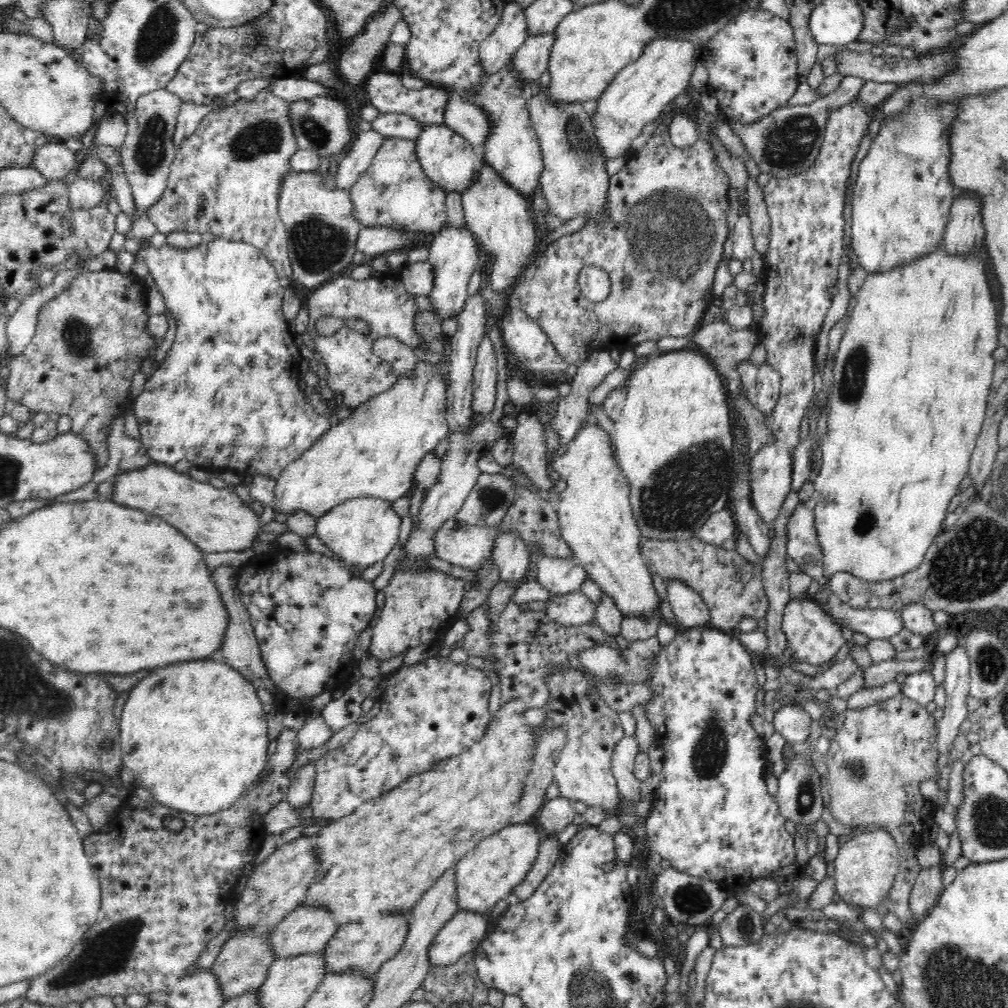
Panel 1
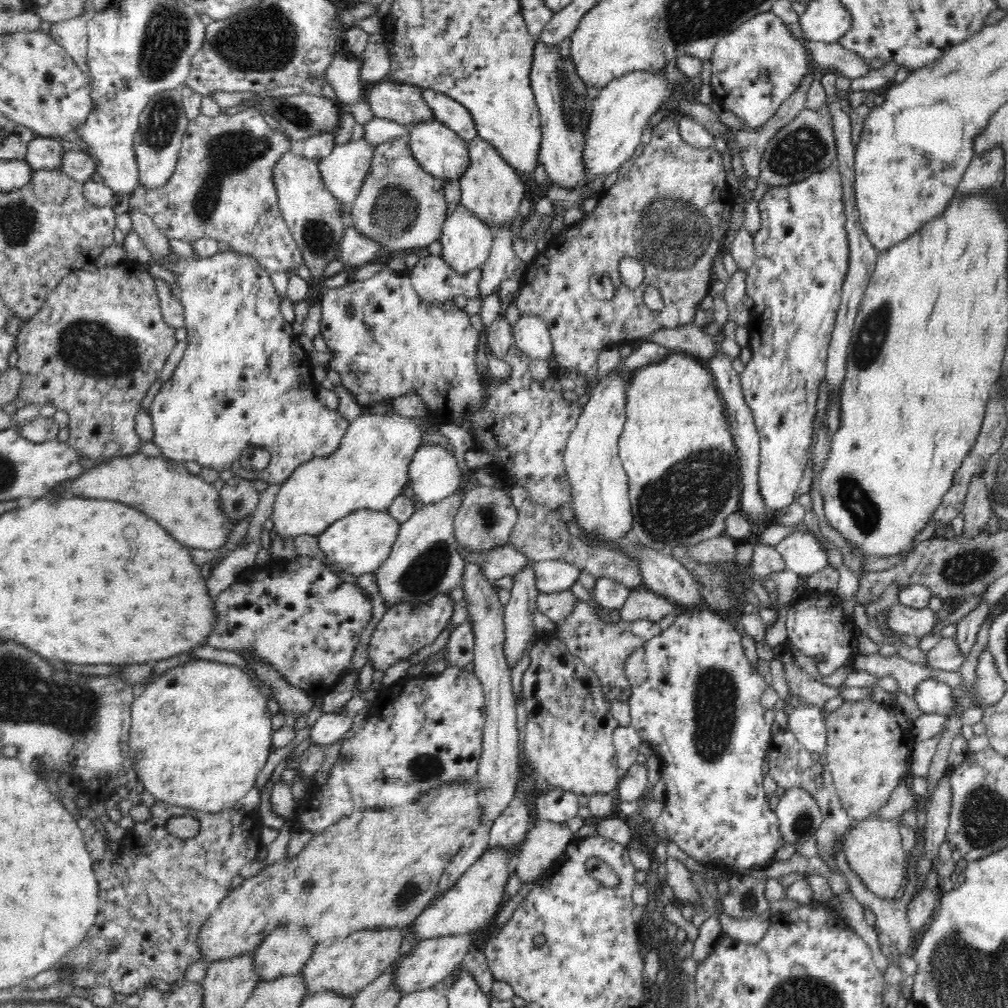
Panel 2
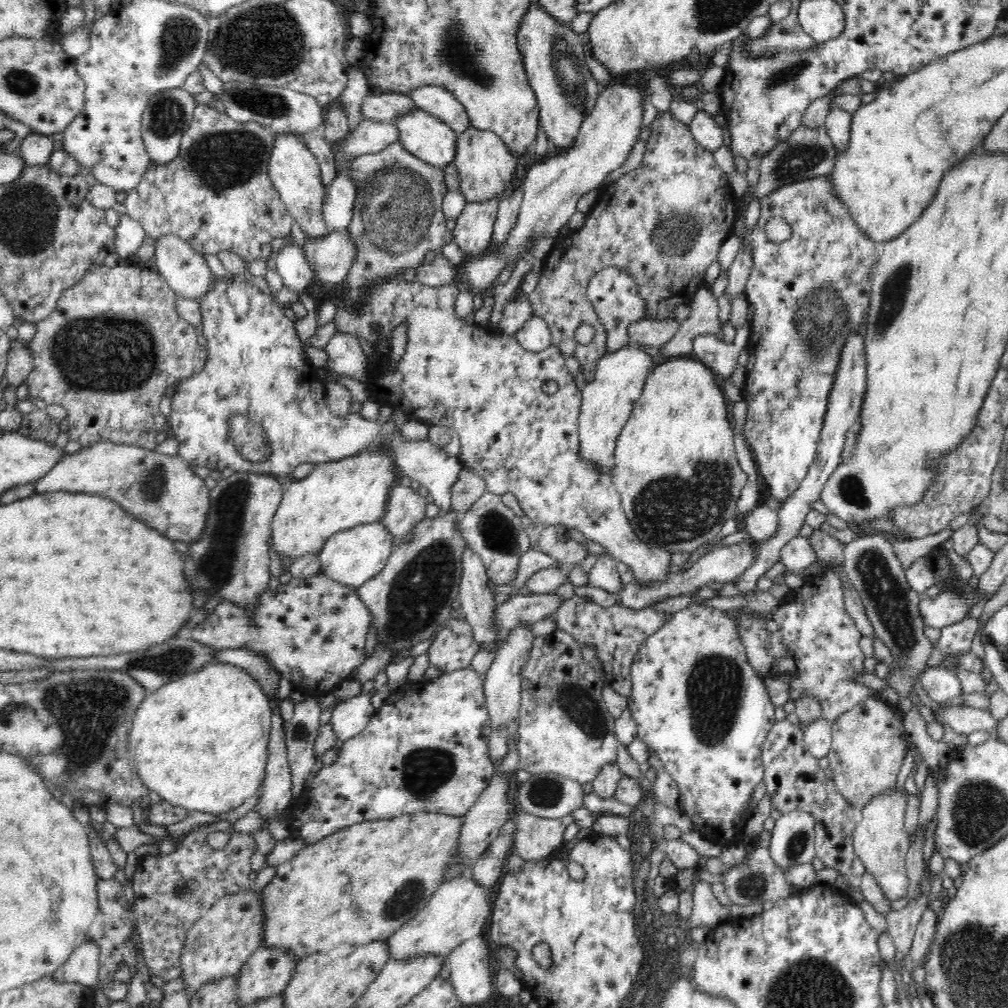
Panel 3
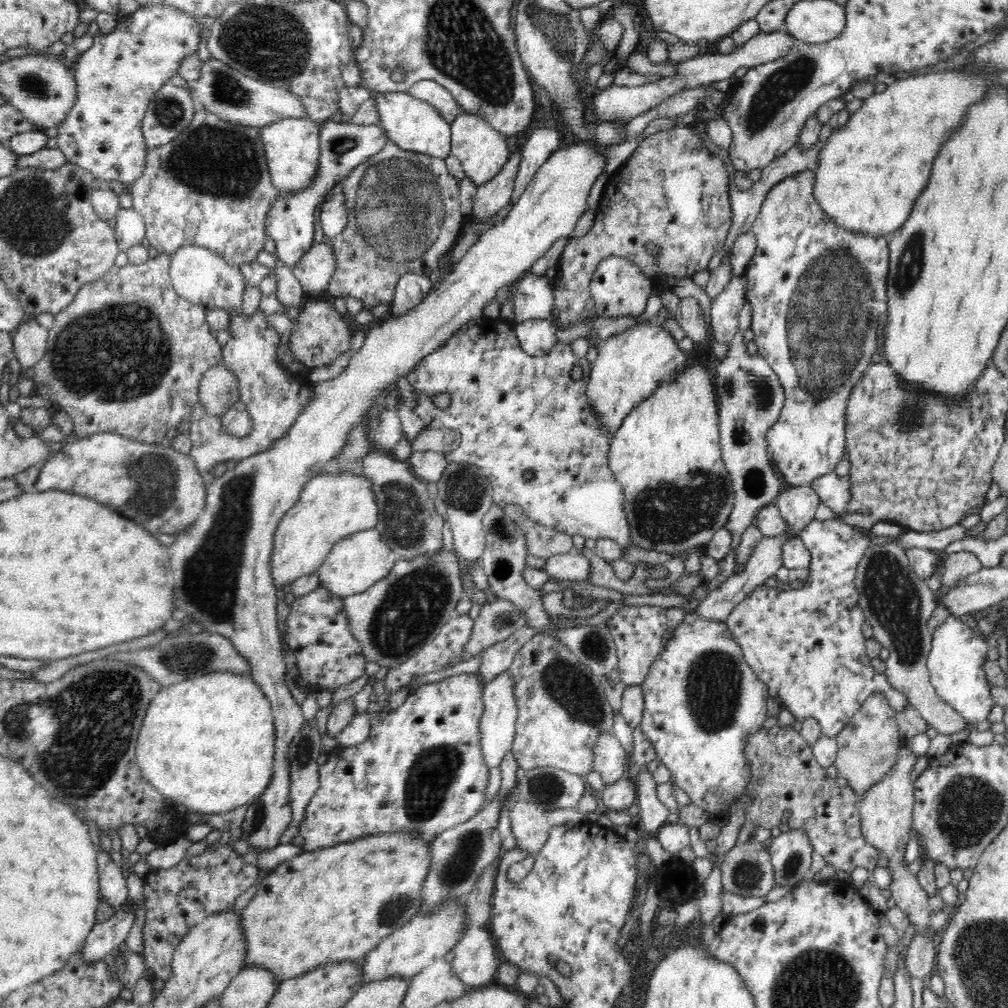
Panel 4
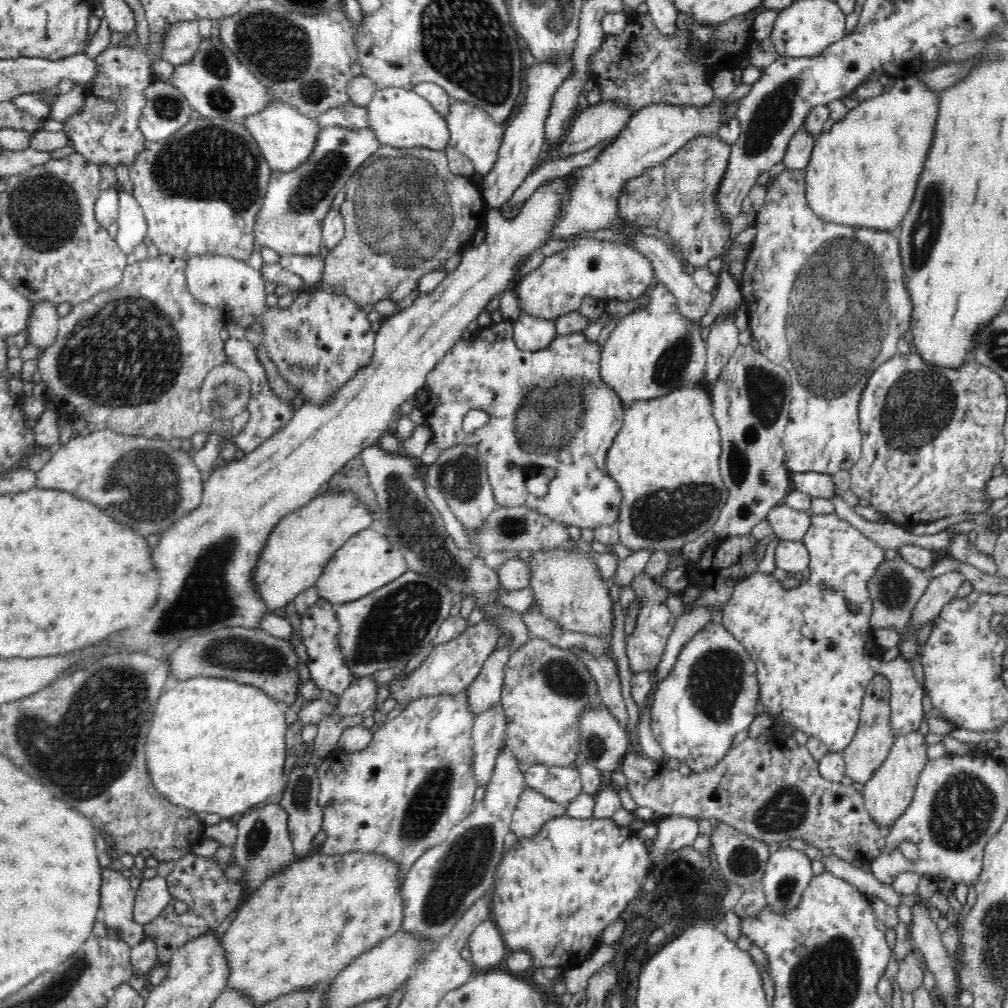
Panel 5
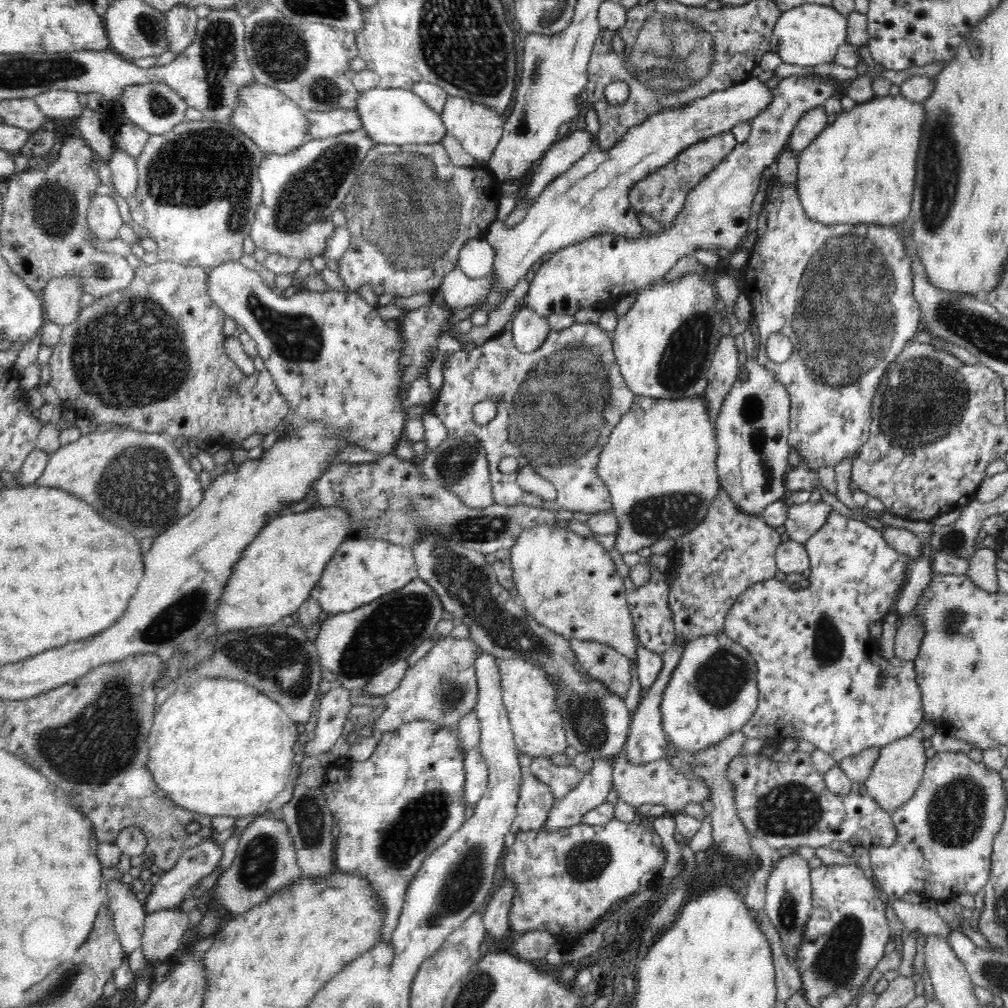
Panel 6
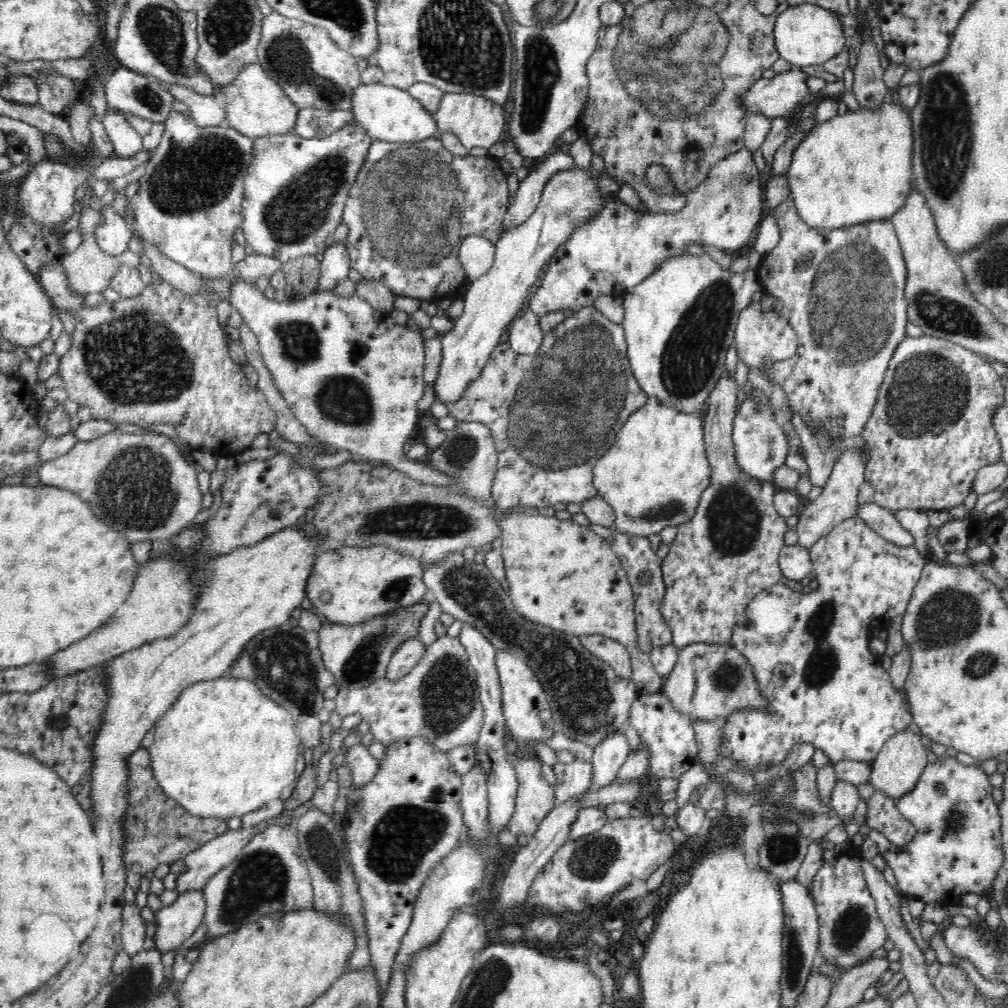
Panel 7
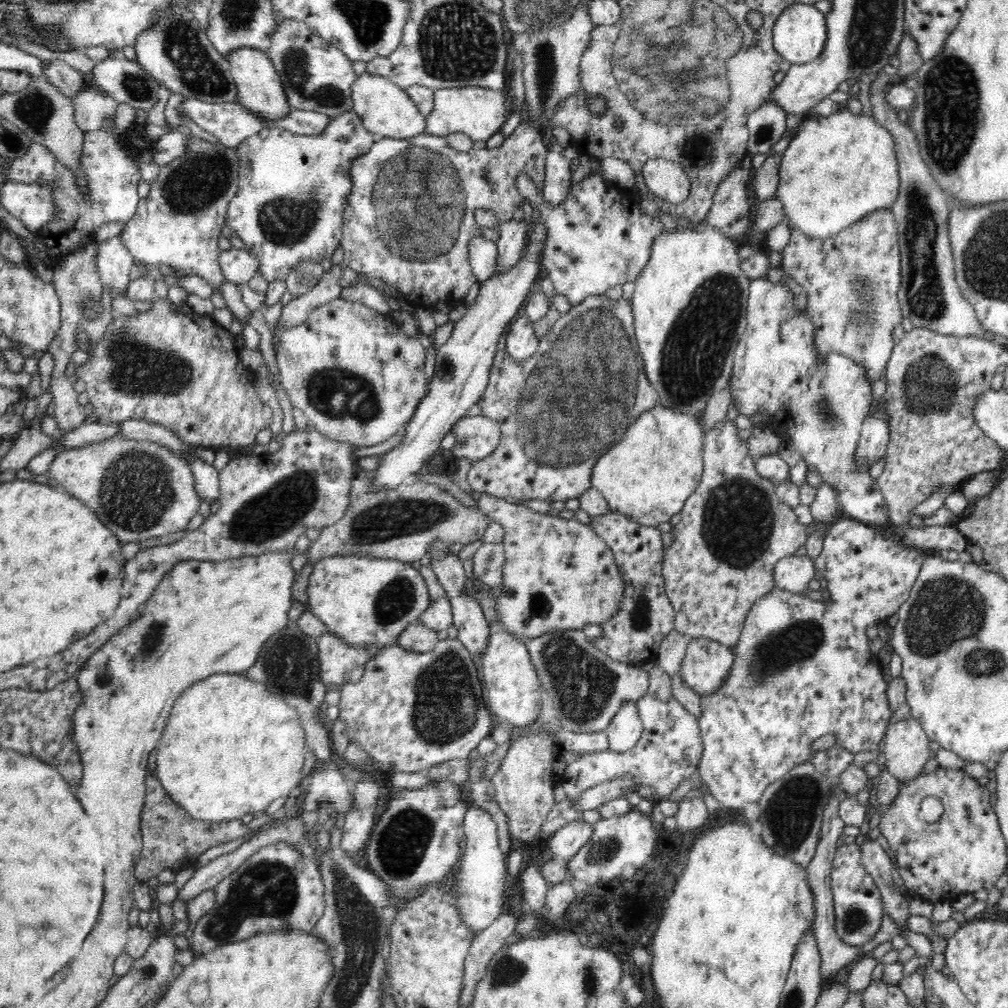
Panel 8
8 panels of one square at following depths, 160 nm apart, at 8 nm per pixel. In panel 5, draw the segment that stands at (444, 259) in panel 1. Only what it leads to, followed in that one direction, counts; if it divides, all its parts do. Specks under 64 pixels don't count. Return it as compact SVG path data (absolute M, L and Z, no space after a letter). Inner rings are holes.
M573 56L562 66L547 64L547 62L529 63L530 70L526 76L526 96L524 104L518 108L516 116L510 120L508 126L504 126L503 139L498 152L498 160L490 173L482 176L480 180L480 195L486 203L488 209L499 209L501 205L512 198L515 190L524 182L531 173L533 165L539 160L539 156L544 146L544 126L546 118L550 114L553 97L560 89L560 86L570 78L573 71Z

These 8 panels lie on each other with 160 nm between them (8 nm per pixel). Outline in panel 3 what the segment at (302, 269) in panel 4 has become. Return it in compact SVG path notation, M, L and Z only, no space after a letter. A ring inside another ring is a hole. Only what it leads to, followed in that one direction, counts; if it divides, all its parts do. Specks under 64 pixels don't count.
M347 230L331 231L324 237L307 239L304 249L308 264L315 274L315 279L328 284L338 284L343 282L356 258L357 246L350 240Z

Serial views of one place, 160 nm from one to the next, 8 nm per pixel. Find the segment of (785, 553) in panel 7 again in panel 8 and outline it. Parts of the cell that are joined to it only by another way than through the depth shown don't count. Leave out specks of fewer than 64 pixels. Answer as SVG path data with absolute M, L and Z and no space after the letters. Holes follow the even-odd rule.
M808 555L784 556L774 568L775 586L794 594L803 593L810 581L814 579L815 569L815 562Z

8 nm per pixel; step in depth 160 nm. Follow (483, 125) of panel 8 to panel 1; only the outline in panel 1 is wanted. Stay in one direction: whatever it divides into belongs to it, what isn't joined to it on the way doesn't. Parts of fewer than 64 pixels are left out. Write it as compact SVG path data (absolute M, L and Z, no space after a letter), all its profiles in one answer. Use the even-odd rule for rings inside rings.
M485 163L474 184L461 194L461 203L466 227L474 235L474 240L492 256L489 281L492 290L500 293L516 282L516 276L520 276L530 264L532 252L538 252L542 244L534 214L528 214L530 202Z

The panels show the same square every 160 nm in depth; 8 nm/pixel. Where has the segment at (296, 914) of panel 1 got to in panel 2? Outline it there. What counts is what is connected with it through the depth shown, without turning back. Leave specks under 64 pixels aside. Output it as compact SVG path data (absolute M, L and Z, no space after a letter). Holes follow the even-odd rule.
M294 923L279 925L267 934L252 952L260 982L278 979L283 975L301 974L312 956L314 944L305 927Z

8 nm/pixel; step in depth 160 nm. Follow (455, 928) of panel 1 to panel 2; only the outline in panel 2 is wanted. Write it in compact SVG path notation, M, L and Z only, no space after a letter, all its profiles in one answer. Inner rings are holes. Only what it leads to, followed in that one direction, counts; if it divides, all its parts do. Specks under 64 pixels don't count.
M472 934L439 935L438 938L420 940L412 953L408 953L397 961L398 991L402 991L402 995L408 995L425 989L433 989L438 982L444 981L459 968L465 954L473 948L472 944Z

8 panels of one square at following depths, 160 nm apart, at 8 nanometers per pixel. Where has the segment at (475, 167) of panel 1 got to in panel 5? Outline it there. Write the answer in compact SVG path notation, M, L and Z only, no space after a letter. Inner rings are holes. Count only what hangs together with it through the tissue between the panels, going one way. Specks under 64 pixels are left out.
M404 87L378 89L367 109L368 122L382 145L400 149L430 149L442 152L449 145L449 128L445 117L413 90Z

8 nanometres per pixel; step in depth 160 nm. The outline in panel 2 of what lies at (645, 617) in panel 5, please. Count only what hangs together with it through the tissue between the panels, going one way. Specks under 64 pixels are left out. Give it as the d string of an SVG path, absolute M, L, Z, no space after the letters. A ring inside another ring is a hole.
M577 600L570 616L558 623L558 637L564 639L565 646L574 656L582 659L598 676L602 685L603 694L609 701L627 701L632 694L627 673L625 672L625 660L648 640L656 638L662 630L659 623L638 619L619 622L606 622L596 613L596 609L587 601Z

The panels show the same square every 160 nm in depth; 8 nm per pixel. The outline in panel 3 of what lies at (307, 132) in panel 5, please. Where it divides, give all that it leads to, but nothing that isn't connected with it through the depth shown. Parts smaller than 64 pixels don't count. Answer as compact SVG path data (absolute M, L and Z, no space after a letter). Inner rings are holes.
M281 133L275 138L270 154L269 177L290 216L298 222L308 239L324 237L331 232L323 218L323 202L327 189L322 185L316 156L310 152L302 135Z

